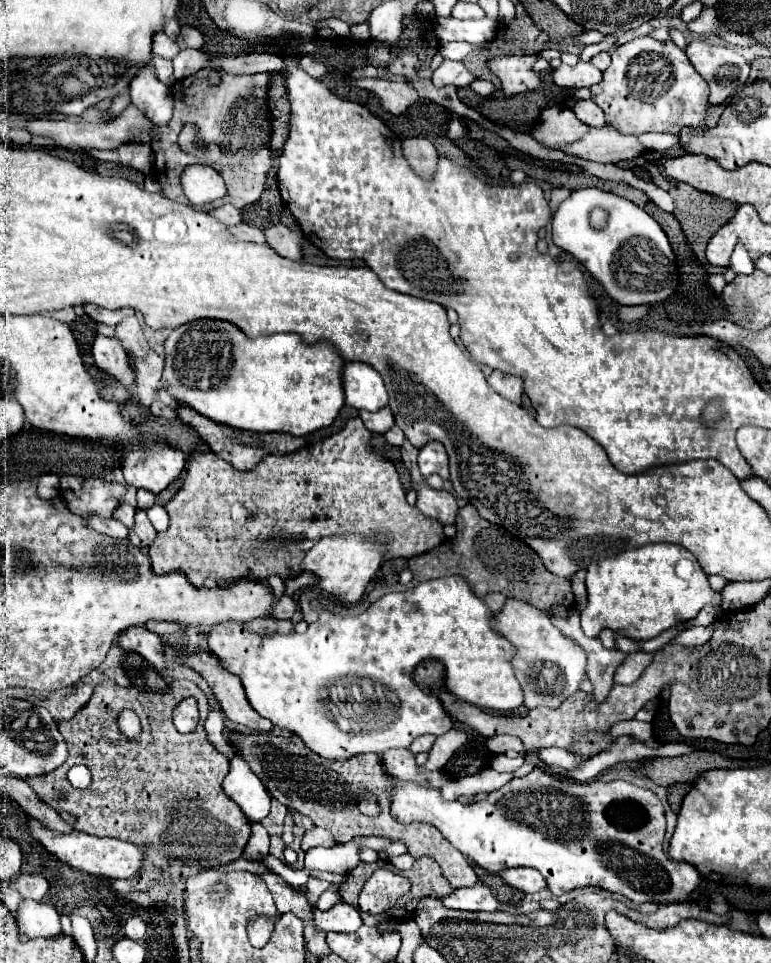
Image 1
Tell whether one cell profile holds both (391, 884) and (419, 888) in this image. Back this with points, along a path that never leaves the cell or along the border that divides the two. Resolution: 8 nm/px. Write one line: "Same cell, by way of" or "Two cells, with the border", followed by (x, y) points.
Two cells, with the border (360, 912), (377, 915), (393, 908), (411, 889), (411, 880), (405, 876)

